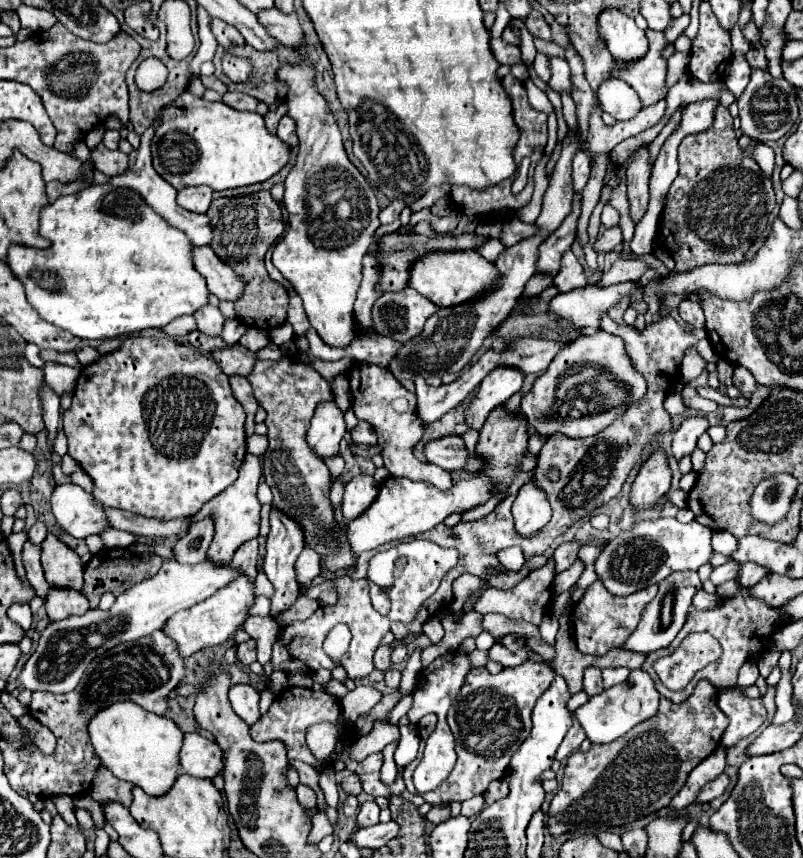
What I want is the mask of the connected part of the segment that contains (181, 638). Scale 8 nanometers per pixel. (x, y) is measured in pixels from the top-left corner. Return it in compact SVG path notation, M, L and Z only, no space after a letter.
M240 576L234 582L230 582L226 588L218 590L214 596L206 598L204 602L198 602L192 608L176 612L166 624L166 634L178 642L180 654L184 658L188 658L190 654L194 654L202 648L224 644L234 634L234 630L238 630L244 624L244 620L248 618L248 612L256 600L254 586L256 584L248 576Z

